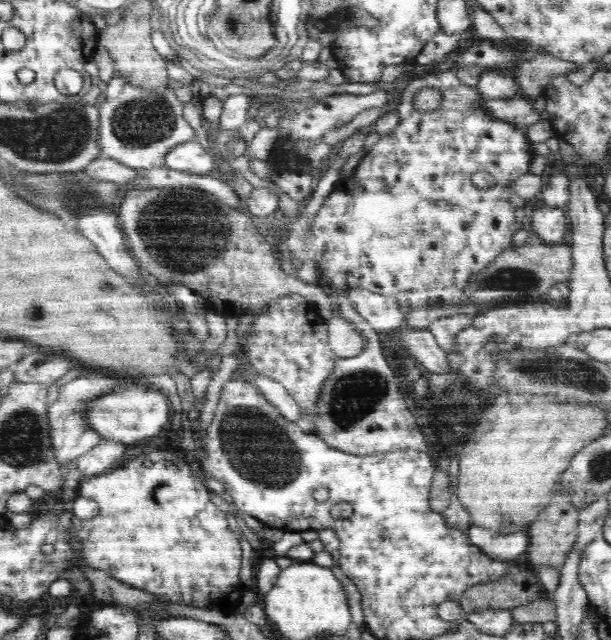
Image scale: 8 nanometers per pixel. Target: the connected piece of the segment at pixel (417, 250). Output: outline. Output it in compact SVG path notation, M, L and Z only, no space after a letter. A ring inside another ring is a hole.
M448 70L437 74L429 74L422 78L416 78L412 80L404 89L400 101L398 101L398 107L396 107L395 113L398 114L398 125L387 134L381 134L378 142L374 144L366 155L361 159L361 162L356 166L354 173L341 180L340 184L336 186L324 200L322 206L316 216L311 222L308 222L308 218L305 214L301 213L298 218L294 220L292 227L288 229L288 235L286 239L282 239L278 242L278 248L281 254L294 265L299 266L311 261L314 265L317 265L320 273L326 275L326 283L331 283L334 289L344 289L344 291L351 292L358 289L364 289L365 291L371 291L378 295L394 296L401 301L402 312L406 318L406 314L410 311L414 311L420 307L436 307L436 305L444 305L446 307L455 306L460 307L462 305L468 305L471 303L468 300L468 296L464 294L464 287L468 285L468 279L472 275L478 275L482 273L490 263L502 253L504 250L508 250L514 245L513 237L514 233L518 229L528 227L531 233L536 234L539 239L542 239L546 243L563 243L564 237L566 237L566 231L568 231L568 218L564 214L562 208L548 207L544 205L542 208L537 209L531 217L531 222L527 226L524 217L524 203L526 202L521 197L518 197L509 187L513 181L518 179L518 176L526 174L530 171L530 163L534 156L533 151L530 148L530 140L526 138L526 129L522 126L517 126L507 121L494 118L494 115L487 113L481 102L483 97L478 92L476 84L467 86L460 81L460 78L456 75L455 70ZM425 87L432 87L438 89L443 96L442 108L437 111L430 111L428 114L415 113L412 106L414 95L424 89ZM478 171L488 171L492 177L494 177L496 184L491 188L480 189L472 183L472 175L478 173Z

